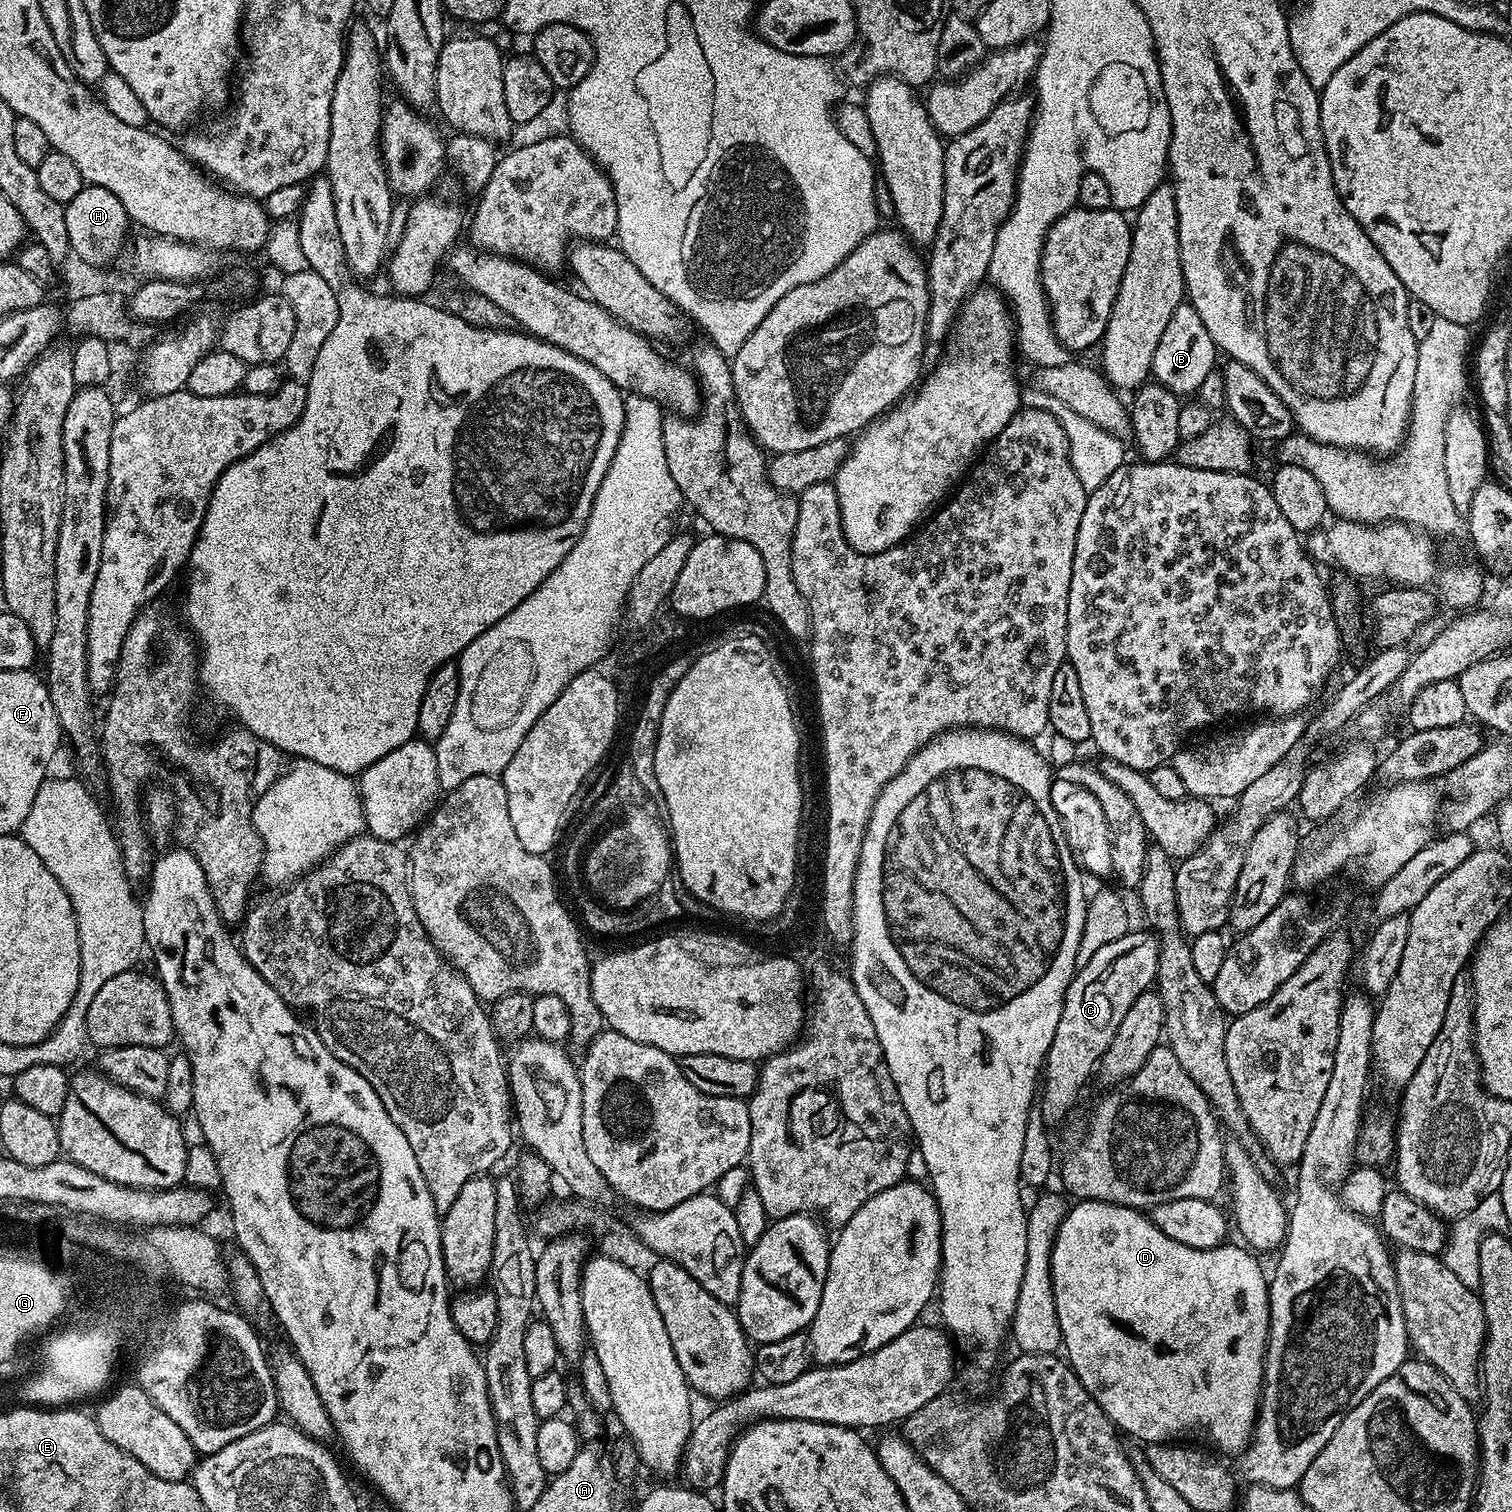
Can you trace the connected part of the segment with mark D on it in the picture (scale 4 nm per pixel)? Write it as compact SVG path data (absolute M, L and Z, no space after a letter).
M1082 1200L1071 1205L1070 1211L1066 1214L1066 1218L1058 1230L1052 1251L1052 1281L1054 1282L1054 1300L1058 1310L1058 1326L1062 1330L1062 1352L1066 1357L1066 1362L1082 1382L1082 1386L1095 1398L1100 1409L1108 1415L1109 1420L1121 1433L1129 1432L1134 1439L1144 1440L1145 1445L1209 1440L1217 1448L1217 1450L1215 1449L1217 1453L1236 1452L1235 1454L1240 1454L1248 1447L1248 1441L1252 1439L1252 1430L1256 1427L1256 1410L1260 1406L1260 1389L1264 1386L1264 1355L1268 1345L1268 1323L1270 1322L1270 1310L1268 1309L1269 1277L1266 1272L1264 1276L1263 1266L1256 1261L1259 1259L1247 1247L1241 1246L1239 1243L1236 1243L1237 1245L1232 1243L1225 1242L1219 1244L1217 1248L1191 1248L1185 1244L1174 1242L1174 1238L1166 1238L1166 1234L1162 1234L1162 1230L1158 1230L1158 1226L1154 1226L1154 1222L1143 1211L1128 1208L1125 1204L1111 1204L1101 1200Z

